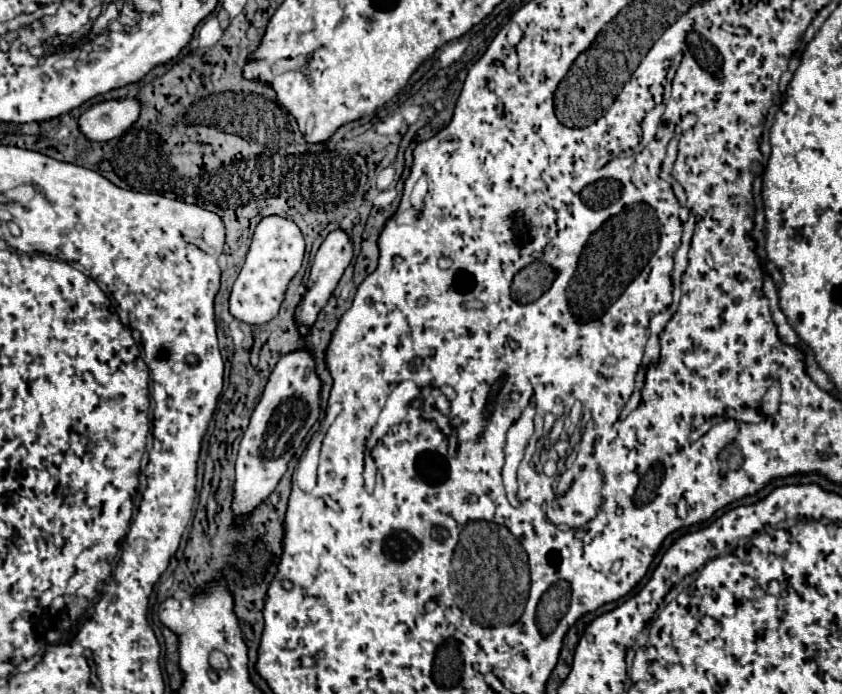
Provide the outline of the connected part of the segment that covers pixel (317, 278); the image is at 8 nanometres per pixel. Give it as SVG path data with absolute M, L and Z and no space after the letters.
M341 228L329 232L329 236L323 240L323 244L319 246L319 250L317 250L317 254L315 254L315 262L313 262L313 266L311 266L311 276L309 276L307 292L305 292L301 304L299 304L297 312L295 312L295 318L301 322L301 332L303 332L303 334L307 332L305 326L313 324L315 318L317 318L317 314L319 314L319 310L327 304L331 292L335 290L335 286L337 286L337 282L339 282L343 270L349 266L351 258L353 258L351 234L347 234L347 232L341 230Z

